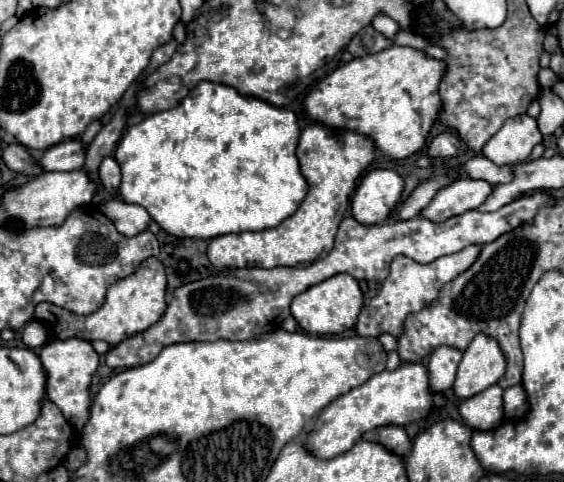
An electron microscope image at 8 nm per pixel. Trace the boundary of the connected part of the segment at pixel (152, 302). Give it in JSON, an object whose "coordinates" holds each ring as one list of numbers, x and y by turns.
{"coordinates":[[147,258,131,276,115,282,105,296,103,306,89,314,89,316,77,316,65,308,59,308,55,304,49,302,41,302,35,308,35,320,39,322,47,322,47,326,53,330,53,334,59,338,61,332,61,340,69,340,69,338,81,338,81,340,105,340,109,346,119,344,121,340,125,340,125,336,135,336,137,332,145,332,145,328,153,326,165,312,167,304,165,304,165,288,167,288,167,280,165,280,165,270,163,264,157,258]]}

